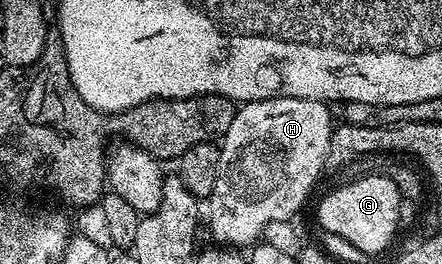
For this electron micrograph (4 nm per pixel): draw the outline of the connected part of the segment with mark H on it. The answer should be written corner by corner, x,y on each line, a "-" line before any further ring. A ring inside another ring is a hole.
264,98
258,102
247,102
236,107
237,115
228,119
225,135
219,139
219,168
215,176
215,188
207,199
207,222
209,218
209,230
213,233
212,241
226,248
249,248
262,237
264,226
273,220
287,221
301,210
301,205
309,198
313,185
317,182
321,170
326,169
325,157
327,148
331,144
331,132
335,125
335,119
329,115
330,107
319,100
307,100
306,98

